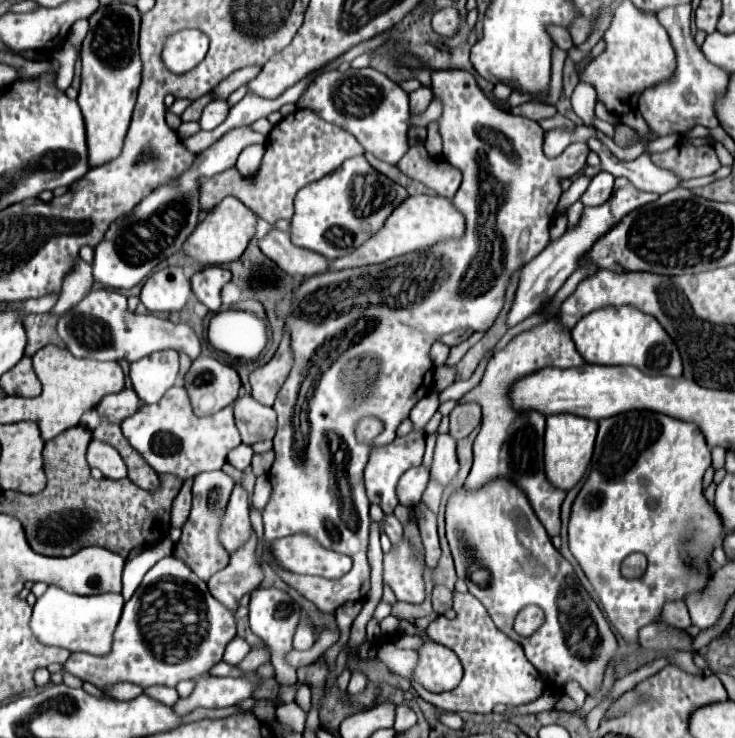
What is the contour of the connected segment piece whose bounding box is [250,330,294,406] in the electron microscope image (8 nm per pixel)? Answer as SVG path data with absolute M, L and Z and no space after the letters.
M288 330L282 336L282 342L274 354L274 358L256 368L250 374L250 386L252 386L252 396L264 404L264 406L272 406L282 384L286 382L290 370L292 370L292 362L294 362L294 354L292 354L292 346L290 346L290 334Z

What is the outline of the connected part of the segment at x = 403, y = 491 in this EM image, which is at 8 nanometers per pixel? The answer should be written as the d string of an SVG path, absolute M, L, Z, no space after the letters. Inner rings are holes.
M424 464L404 472L404 476L400 478L400 484L398 484L400 504L410 506L410 508L416 506L420 502L422 492L426 490L426 486L428 486L428 468Z

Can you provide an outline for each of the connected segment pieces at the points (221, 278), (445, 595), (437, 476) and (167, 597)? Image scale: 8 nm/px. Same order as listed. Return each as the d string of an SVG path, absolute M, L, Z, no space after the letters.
M208 266L200 272L196 272L192 276L192 292L196 294L196 298L208 306L208 310L218 312L222 306L220 300L220 292L224 288L226 282L230 282L232 274L220 266Z
M434 586L432 592L432 606L436 614L444 614L452 608L452 592L446 586Z
M440 434L434 450L434 460L432 460L432 470L430 478L436 480L438 484L446 486L452 482L452 478L458 474L460 464L456 456L456 440L450 434Z
M170 554L150 568L140 588L124 604L112 650L106 656L74 652L64 668L98 688L116 682L132 682L142 688L154 684L176 686L182 680L208 674L208 670L222 660L224 648L234 636L234 616L212 598L206 582L200 580L186 562Z

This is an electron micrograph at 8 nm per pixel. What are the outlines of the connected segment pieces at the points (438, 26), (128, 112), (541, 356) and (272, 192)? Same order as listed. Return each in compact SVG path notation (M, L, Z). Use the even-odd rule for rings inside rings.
M442 8L432 18L432 28L442 36L454 36L458 26L460 26L460 20L454 8Z
M112 2L108 6L100 6L90 16L90 30L82 42L80 52L82 84L78 104L84 112L92 166L100 166L116 158L120 154L122 140L128 132L142 74L138 32L140 32L140 12L132 4Z
M556 318L544 322L532 330L514 336L508 346L494 354L488 362L482 382L470 390L468 400L476 400L482 406L482 428L474 440L474 466L468 474L464 490L474 492L496 478L512 480L520 490L524 490L530 506L544 524L548 536L560 532L560 504L566 496L564 490L552 486L544 470L544 422L546 416L538 410L520 412L514 408L510 398L510 388L524 376L530 376L542 368L578 368L584 358L576 350L570 332L564 332Z
M300 108L288 114L280 124L276 124L266 142L266 154L262 158L260 170L256 172L252 184L238 174L236 168L214 176L212 180L204 180L204 188L200 192L200 204L204 210L214 208L224 196L238 196L252 212L256 212L266 222L274 224L280 218L292 218L292 202L300 188L310 182L320 180L322 176L334 172L346 158L356 154L364 154L362 144L346 130L322 120L314 110Z

